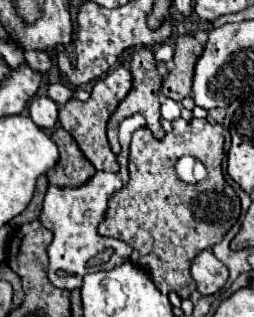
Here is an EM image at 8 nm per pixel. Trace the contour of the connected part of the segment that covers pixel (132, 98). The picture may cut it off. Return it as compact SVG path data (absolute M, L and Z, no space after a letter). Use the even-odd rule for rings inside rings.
M138 48L134 54L132 54L132 60L130 60L130 72L132 72L132 90L126 94L126 98L118 104L118 108L114 110L114 114L110 116L108 120L108 140L110 140L110 148L114 154L118 154L121 151L120 142L118 142L118 126L120 122L126 118L126 116L132 116L136 112L144 114L146 118L146 126L148 130L152 130L152 134L156 138L162 138L166 132L160 124L160 102L158 102L158 94L160 94L160 84L162 84L162 76L158 72L158 66L156 66L156 60L154 60L154 54L148 50L148 48Z

